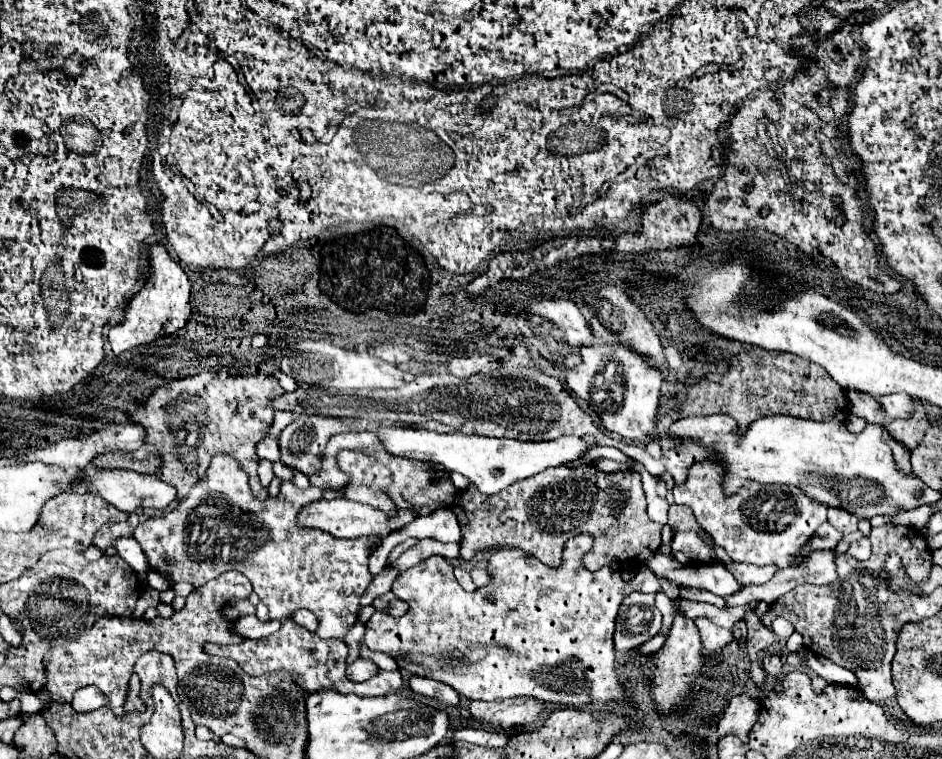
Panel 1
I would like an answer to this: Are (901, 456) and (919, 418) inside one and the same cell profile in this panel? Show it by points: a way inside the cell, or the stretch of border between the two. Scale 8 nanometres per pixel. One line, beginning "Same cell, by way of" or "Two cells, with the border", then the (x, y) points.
Two cells, with the border (886, 437), (894, 439), (894, 441), (897, 441), (899, 444), (902, 444), (904, 447), (906, 447), (906, 449), (909, 449), (911, 452)

